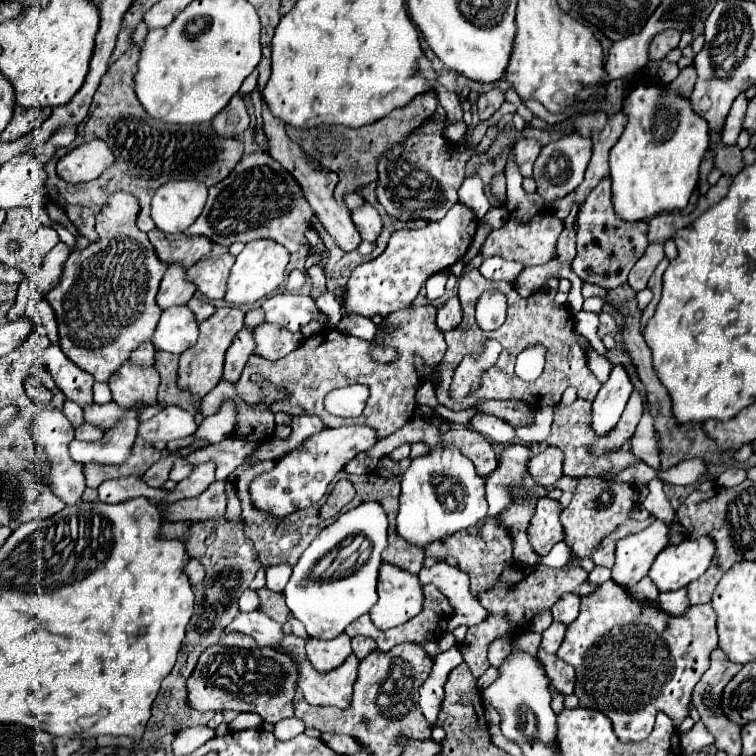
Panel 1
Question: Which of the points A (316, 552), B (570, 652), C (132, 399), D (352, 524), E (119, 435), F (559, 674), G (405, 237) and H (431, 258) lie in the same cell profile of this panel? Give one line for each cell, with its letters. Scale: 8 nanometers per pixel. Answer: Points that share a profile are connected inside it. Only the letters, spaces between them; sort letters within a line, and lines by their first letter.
A D
B
C
E
F
G H

